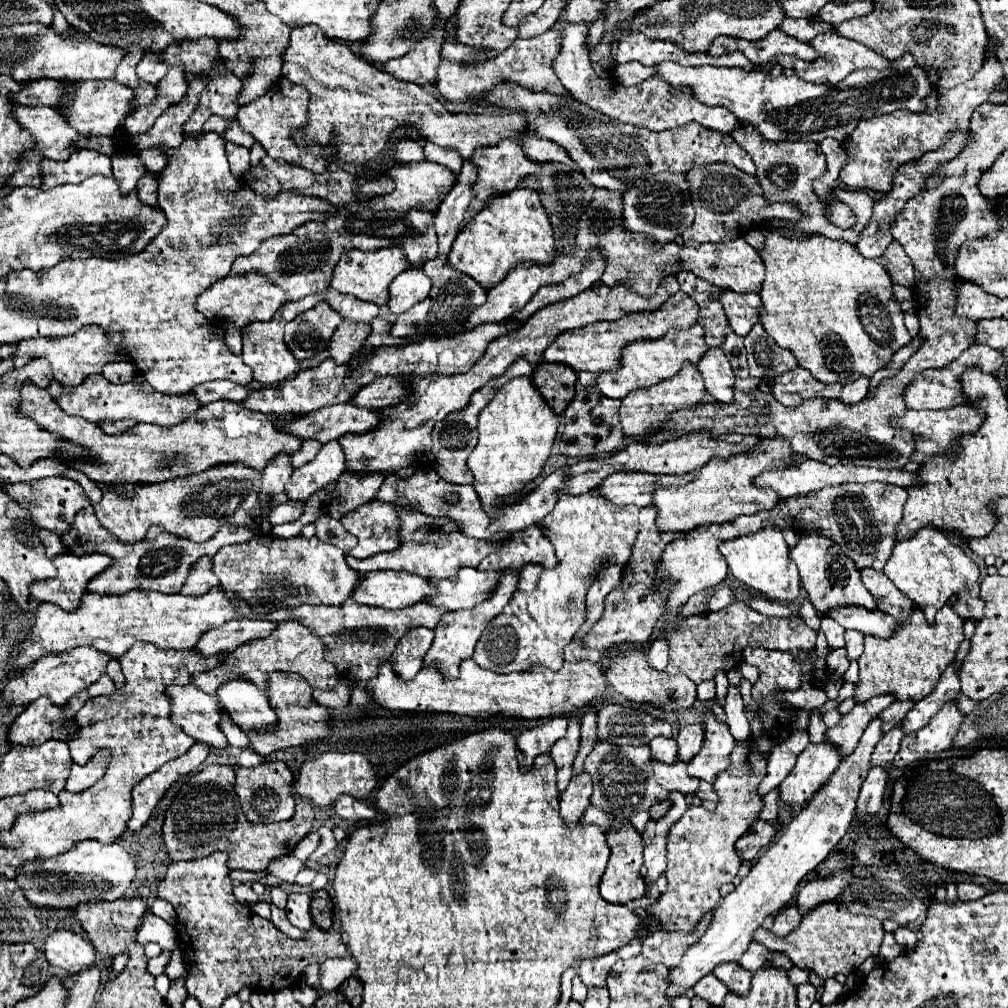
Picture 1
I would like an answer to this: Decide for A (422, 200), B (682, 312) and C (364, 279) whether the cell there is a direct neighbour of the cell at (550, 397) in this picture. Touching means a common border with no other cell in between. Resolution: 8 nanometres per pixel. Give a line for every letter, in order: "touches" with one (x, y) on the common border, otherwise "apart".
A: apart
B: touches (561, 364)
C: apart

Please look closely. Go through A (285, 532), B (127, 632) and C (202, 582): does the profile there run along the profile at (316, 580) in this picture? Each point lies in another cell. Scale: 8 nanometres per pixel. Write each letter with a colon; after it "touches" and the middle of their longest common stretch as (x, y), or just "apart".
A: touches (284, 538)
B: touches (238, 599)
C: touches (215, 573)

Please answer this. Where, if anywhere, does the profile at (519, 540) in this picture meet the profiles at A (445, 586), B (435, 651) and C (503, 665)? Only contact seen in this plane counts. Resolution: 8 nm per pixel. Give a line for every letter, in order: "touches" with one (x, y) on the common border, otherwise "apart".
A: touches (488, 570)
B: touches (511, 568)
C: touches (552, 549)

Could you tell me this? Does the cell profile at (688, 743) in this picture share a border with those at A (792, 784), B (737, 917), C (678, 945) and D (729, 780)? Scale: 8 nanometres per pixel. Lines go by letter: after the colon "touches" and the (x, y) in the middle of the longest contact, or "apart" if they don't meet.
A: apart
B: apart
C: apart
D: apart

